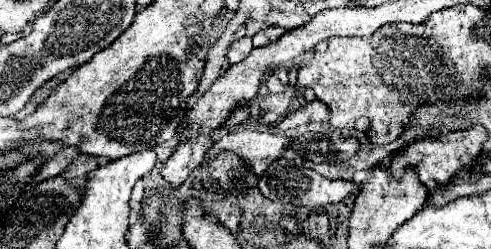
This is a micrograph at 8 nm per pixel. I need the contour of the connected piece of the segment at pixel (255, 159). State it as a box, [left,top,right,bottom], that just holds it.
[202,130,288,176]

